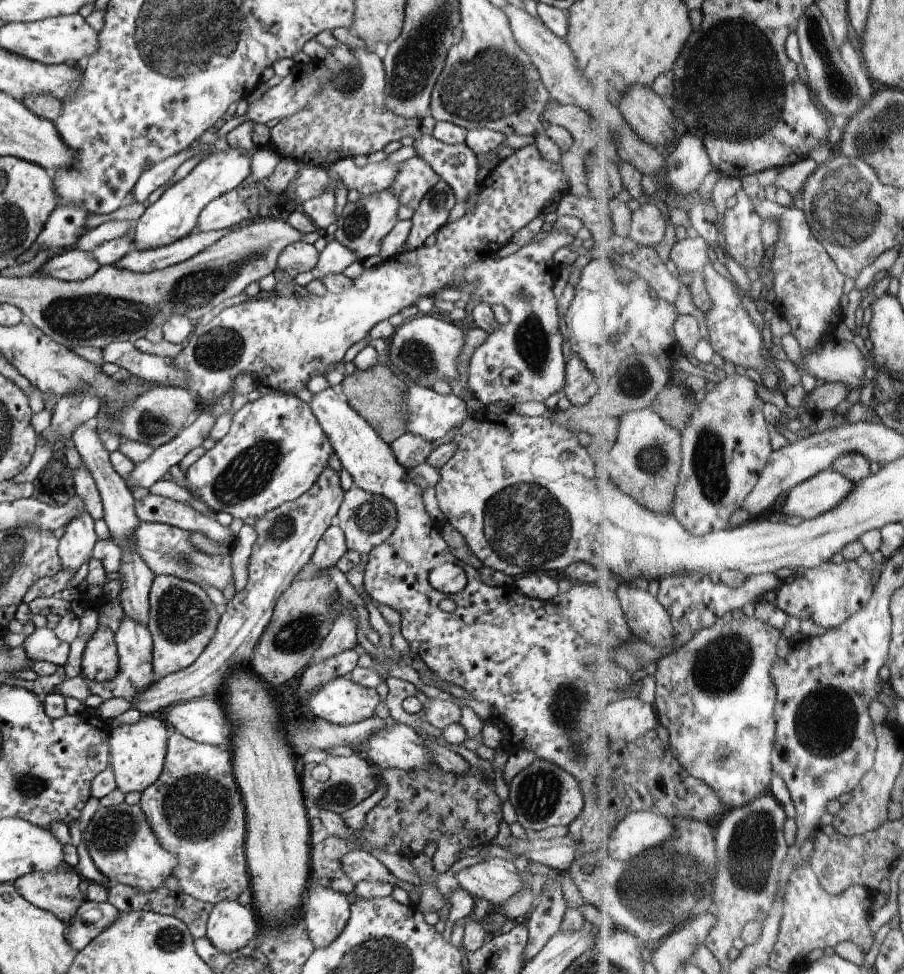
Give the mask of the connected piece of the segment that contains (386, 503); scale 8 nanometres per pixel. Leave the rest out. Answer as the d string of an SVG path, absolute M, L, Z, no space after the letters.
M355 484L344 493L342 504L338 509L335 523L345 534L345 543L348 550L357 550L361 555L368 554L375 546L382 544L383 540L395 531L397 525L397 512L391 500L375 495Z

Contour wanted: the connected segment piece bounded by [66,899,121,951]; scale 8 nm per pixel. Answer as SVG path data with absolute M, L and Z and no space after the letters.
M85 899L69 922L68 944L79 951L108 928L121 912L108 901L96 902Z

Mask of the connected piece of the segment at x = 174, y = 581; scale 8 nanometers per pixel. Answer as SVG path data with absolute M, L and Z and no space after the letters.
M155 575L149 592L149 631L153 638L153 672L157 678L190 666L211 642L221 614L200 585L173 577Z

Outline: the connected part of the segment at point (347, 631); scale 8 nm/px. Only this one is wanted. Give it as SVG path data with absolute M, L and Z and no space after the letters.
M345 608L333 622L330 632L308 661L308 666L320 664L320 662L356 646L356 623L353 621L351 612L351 609Z

